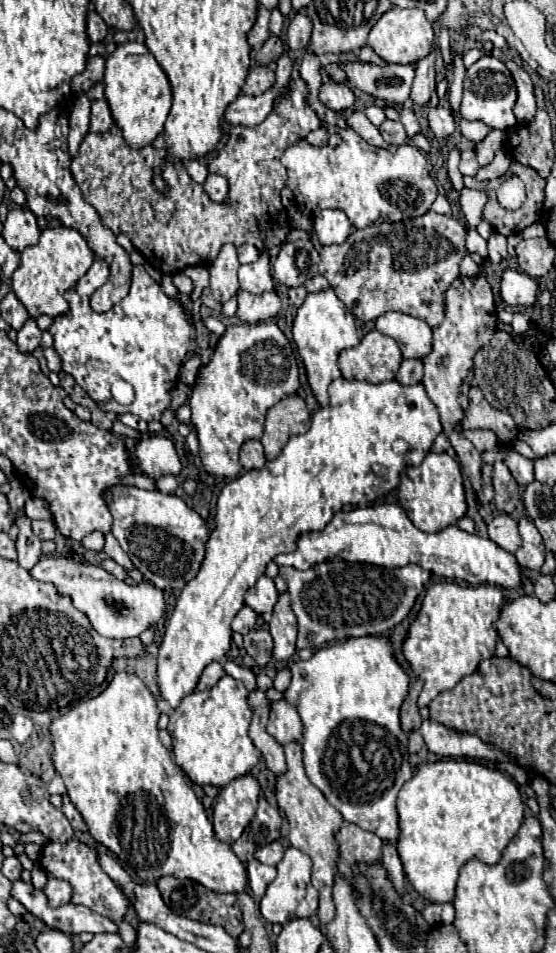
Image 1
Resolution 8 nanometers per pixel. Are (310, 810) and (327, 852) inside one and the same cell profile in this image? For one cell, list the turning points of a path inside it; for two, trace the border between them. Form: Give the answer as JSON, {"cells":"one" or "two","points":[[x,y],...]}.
{"cells":"one","points":[[316,821]]}

